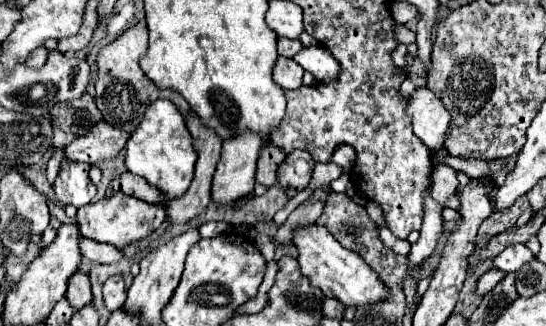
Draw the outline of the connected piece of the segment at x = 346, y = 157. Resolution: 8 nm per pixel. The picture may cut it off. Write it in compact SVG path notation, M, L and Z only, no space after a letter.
M348 144L338 146L338 148L334 150L334 154L332 154L332 162L340 164L346 172L350 172L350 170L352 170L354 160L356 160L356 152L354 152L354 150L352 150L352 146L348 146Z

